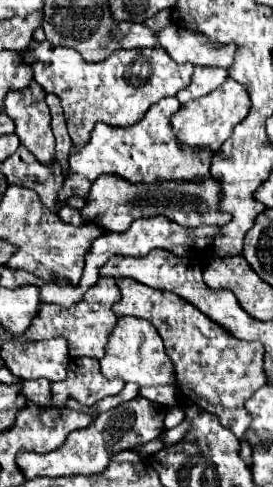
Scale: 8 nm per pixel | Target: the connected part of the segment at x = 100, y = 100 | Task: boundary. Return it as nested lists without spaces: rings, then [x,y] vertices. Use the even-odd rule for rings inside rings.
[[[48,41],[30,43],[28,51],[36,57],[36,63],[32,65],[34,81],[40,83],[46,93],[54,93],[62,101],[68,133],[76,147],[82,147],[86,143],[90,131],[94,129],[94,125],[98,121],[112,125],[112,127],[130,127],[130,125],[138,123],[150,105],[154,105],[156,101],[160,101],[164,97],[174,97],[180,89],[188,87],[192,71],[194,71],[192,65],[174,63],[174,59],[170,59],[170,55],[166,55],[166,51],[162,51],[162,47],[130,49],[130,51],[120,49],[120,51],[114,51],[108,59],[98,61],[98,63],[86,63],[82,59],[82,55],[78,55],[78,51],[74,51],[70,47],[56,47]]]

